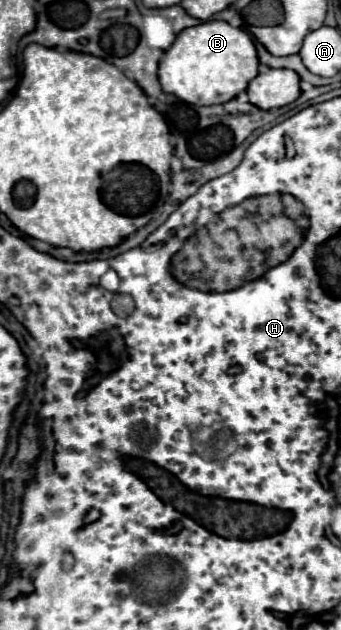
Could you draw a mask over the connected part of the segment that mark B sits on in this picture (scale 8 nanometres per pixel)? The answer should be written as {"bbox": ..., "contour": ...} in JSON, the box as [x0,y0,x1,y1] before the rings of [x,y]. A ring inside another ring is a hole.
{"bbox":[159,21,259,106],"contour":[[[207,21],[195,27],[187,27],[177,35],[177,41],[163,53],[159,61],[159,81],[165,93],[177,95],[181,101],[189,105],[209,106],[225,103],[237,97],[241,91],[247,89],[249,81],[257,75],[259,59],[251,37],[237,27],[231,27],[227,21]]]}

